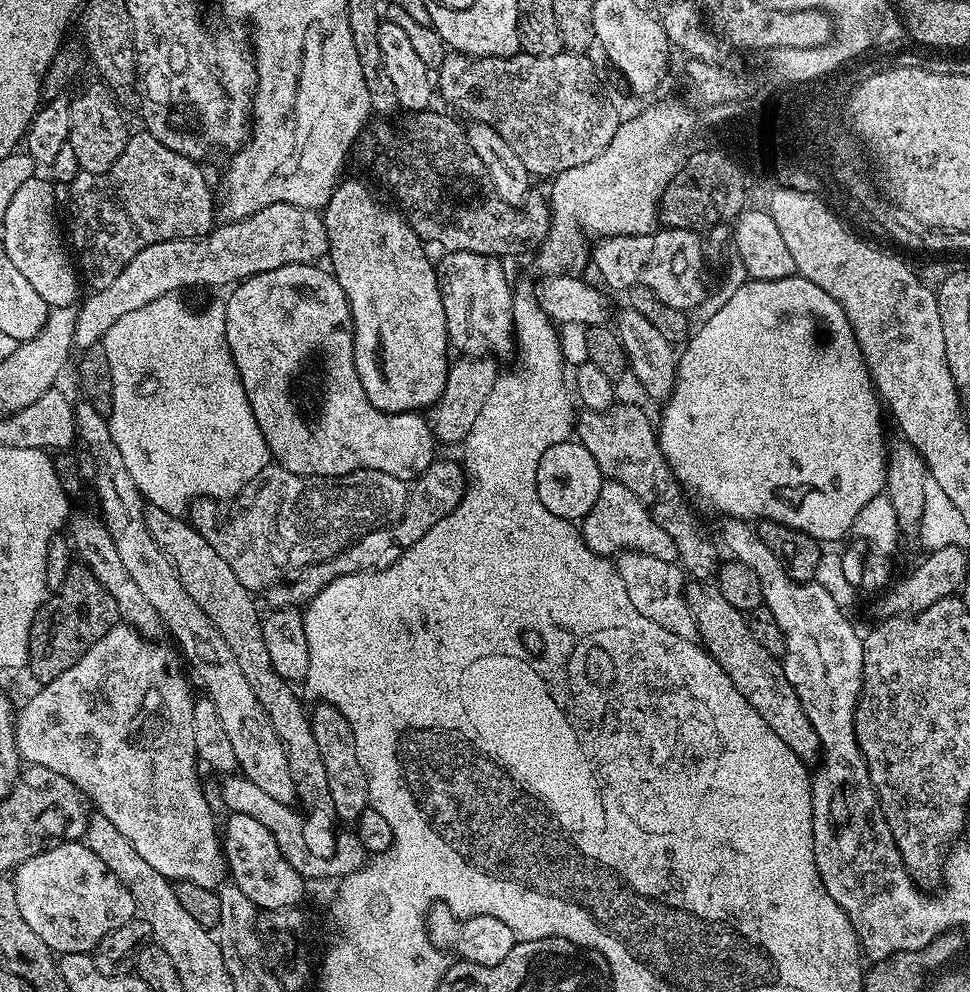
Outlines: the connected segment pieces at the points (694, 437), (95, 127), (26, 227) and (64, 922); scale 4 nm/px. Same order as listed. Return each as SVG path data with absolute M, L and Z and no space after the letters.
M799 274L778 278L777 281L749 279L741 286L736 294L728 296L724 302L725 304L722 305L721 308L697 330L697 332L695 329L695 331L689 335L686 343L683 345L682 351L679 353L676 361L676 381L672 387L672 393L670 393L666 403L663 405L663 408L665 408L664 413L660 416L660 420L658 416L658 435L660 437L660 449L662 450L662 454L666 458L668 465L671 466L672 472L676 475L676 479L680 481L681 488L687 490L689 493L696 492L697 498L700 499L702 503L709 504L714 511L721 512L721 517L731 518L733 520L746 520L749 522L759 522L769 519L779 524L790 526L794 530L802 530L821 542L827 542L827 540L840 540L844 535L849 535L849 533L852 532L854 522L858 518L858 510L862 510L862 506L866 506L866 502L870 502L885 491L886 481L888 479L888 449L890 444L889 441L884 441L884 424L880 421L882 401L876 391L876 385L872 383L872 375L868 372L868 364L864 360L862 350L854 338L854 330L850 326L850 322L846 318L842 306L838 306L838 302L834 302L834 298L830 298L830 294L826 294L826 290L822 290L822 286L814 286L814 282L810 282L806 277Z
M95 82L85 92L80 92L70 104L70 134L68 143L74 148L78 166L82 172L105 172L118 162L118 154L126 150L130 127L124 119L126 113L119 101L112 95L111 89L101 82Z
M39 175L32 176L11 199L2 223L2 243L6 246L6 254L10 254L10 262L14 262L18 270L22 270L22 274L30 281L30 286L34 286L34 290L40 295L42 302L48 304L49 309L70 308L81 295L81 281L78 279L73 257L64 253L64 244L60 241L62 224L61 221L60 224L56 221L56 188L51 179L40 179Z
M83 842L56 844L50 850L28 858L14 870L14 883L18 894L18 910L22 910L26 926L30 926L30 930L34 930L34 934L38 934L38 938L42 938L42 942L46 942L46 946L56 954L91 953L107 932L130 922L138 912L126 886L122 886L122 882L110 874L106 862L102 862L102 858L98 858L98 854L94 854L94 850L90 850Z

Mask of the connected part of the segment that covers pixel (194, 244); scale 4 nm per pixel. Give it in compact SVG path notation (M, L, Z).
M275 204L228 223L232 224L213 227L206 236L154 242L138 250L138 254L130 258L126 270L122 270L110 286L89 291L89 296L83 297L84 305L82 300L76 315L75 347L83 350L101 343L118 318L134 310L142 310L142 306L158 298L179 293L187 284L238 283L278 266L316 264L328 255L324 218L314 208Z

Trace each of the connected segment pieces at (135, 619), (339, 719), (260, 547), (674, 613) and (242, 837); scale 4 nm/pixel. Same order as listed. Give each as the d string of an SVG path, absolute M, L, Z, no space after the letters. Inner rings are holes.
M84 512L81 516L73 515L70 520L72 532L70 531L70 540L74 545L75 555L79 563L84 564L94 574L94 577L105 587L117 602L117 608L120 616L127 623L131 624L141 636L149 638L155 637L156 631L161 631L162 623L160 616L155 612L155 608L150 606L145 595L138 590L129 571L126 570L125 564L122 563L121 555L118 554L117 547L113 538L110 536L110 530L104 524L99 515L91 516L90 513Z
M320 702L317 705L316 709L311 709L310 719L314 738L318 741L318 751L322 754L322 762L326 766L326 778L336 807L336 815L341 821L344 819L354 822L370 804L368 780L364 777L364 771L358 762L354 734L350 730L350 722L346 722L346 718L333 704Z
M270 462L262 470L258 470L258 474L254 474L251 482L231 501L231 504L233 503L232 508L226 509L224 516L219 516L216 513L217 501L210 496L202 496L191 501L186 516L191 525L204 536L206 542L218 552L219 557L230 566L230 569L234 570L235 577L242 582L246 590L253 594L259 594L260 591L260 593L263 593L271 588L272 585L281 583L285 578L291 577L312 563L328 560L341 549L345 549L348 545L355 543L357 539L366 535L367 532L372 532L376 529L387 529L389 526L395 525L396 521L400 519L400 515L404 512L409 491L409 485L405 481L394 478L390 474L382 474L378 470L370 470L369 468L363 468L357 472L342 474L341 476L299 476L290 470L286 470L281 464Z
M622 552L615 557L616 572L626 586L626 595L638 614L658 622L662 630L670 630L683 640L695 641L697 639L696 623L692 608L686 602L684 589L686 576L679 563L662 562L662 558L647 556L641 552Z
M231 813L227 818L229 820L225 824L223 821L222 824L222 847L231 883L239 884L243 892L248 894L250 902L265 913L274 911L278 907L297 907L301 903L299 900L304 896L306 881L282 856L282 851L278 850L274 835L270 830L266 830L257 819L250 818L247 814Z

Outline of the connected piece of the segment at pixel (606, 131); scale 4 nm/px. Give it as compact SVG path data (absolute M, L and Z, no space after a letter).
M523 50L514 56L463 56L449 51L434 84L449 109L457 108L461 117L498 130L533 177L555 178L602 154L622 123L600 89L600 76L590 57L566 51L553 56L531 56Z

